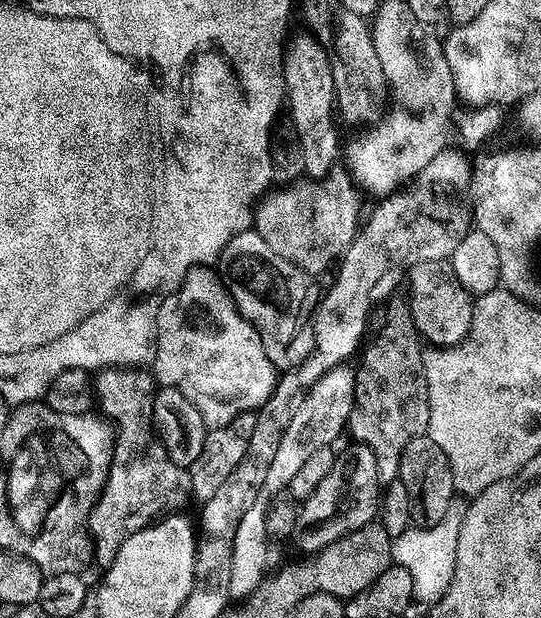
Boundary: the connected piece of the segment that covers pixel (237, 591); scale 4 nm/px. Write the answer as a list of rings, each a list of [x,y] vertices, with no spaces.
[[[352,364],[337,365],[305,390],[303,403],[295,407],[295,415],[291,415],[291,423],[287,423],[287,431],[283,431],[283,439],[279,439],[279,448],[271,458],[271,467],[267,467],[267,479],[263,479],[263,487],[259,487],[255,503],[247,507],[243,519],[239,521],[231,549],[230,598],[241,599],[252,593],[253,588],[270,572],[271,538],[265,531],[265,506],[282,491],[288,490],[295,471],[299,471],[303,463],[307,463],[307,459],[315,455],[315,451],[330,448],[334,444],[332,441],[341,432],[346,432],[353,410],[356,374],[356,368]]]

